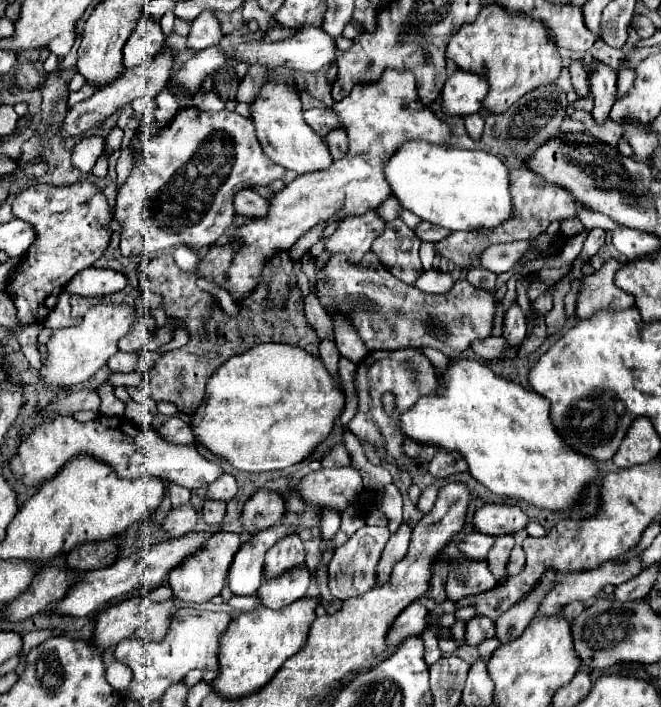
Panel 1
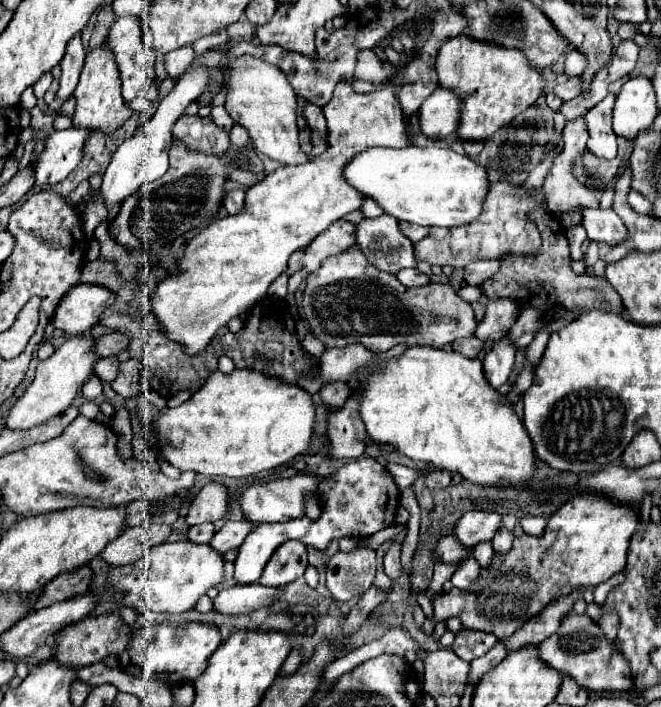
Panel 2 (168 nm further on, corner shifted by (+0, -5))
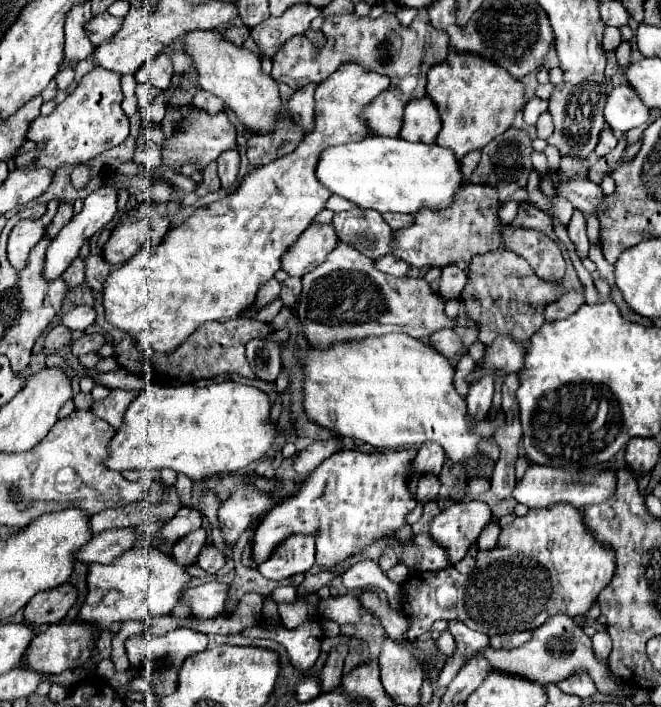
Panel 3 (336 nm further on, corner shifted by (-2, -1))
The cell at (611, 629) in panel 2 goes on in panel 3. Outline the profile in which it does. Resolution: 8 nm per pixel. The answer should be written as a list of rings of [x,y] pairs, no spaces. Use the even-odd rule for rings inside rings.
[[[604,630],[604,632],[598,632],[592,640],[594,640],[594,654],[596,654],[602,662],[606,662],[608,654],[610,654],[610,648],[612,648],[612,640],[608,638],[608,632],[606,632],[606,630]]]

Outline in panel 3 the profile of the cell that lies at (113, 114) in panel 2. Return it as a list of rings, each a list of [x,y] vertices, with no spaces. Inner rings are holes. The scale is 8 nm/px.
[[[94,68],[92,72],[88,72],[78,82],[74,92],[68,94],[68,98],[60,102],[50,116],[38,116],[32,122],[28,130],[28,140],[42,144],[42,148],[32,162],[18,168],[48,168],[56,172],[64,166],[88,162],[104,150],[122,144],[128,136],[128,118],[124,118],[124,112],[120,108],[122,98],[120,74],[102,68]]]

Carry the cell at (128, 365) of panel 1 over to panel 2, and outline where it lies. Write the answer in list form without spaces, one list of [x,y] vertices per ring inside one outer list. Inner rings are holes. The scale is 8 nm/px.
[[[110,356],[110,358],[102,358],[98,360],[96,368],[94,368],[96,376],[104,382],[114,382],[118,372],[120,372],[120,360],[116,356]]]

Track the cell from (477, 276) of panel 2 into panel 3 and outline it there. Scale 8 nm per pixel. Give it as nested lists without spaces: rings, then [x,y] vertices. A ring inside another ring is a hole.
[[[456,264],[444,266],[436,294],[440,294],[440,298],[446,298],[446,300],[458,298],[464,284],[466,284],[466,272],[464,270],[460,270]]]

